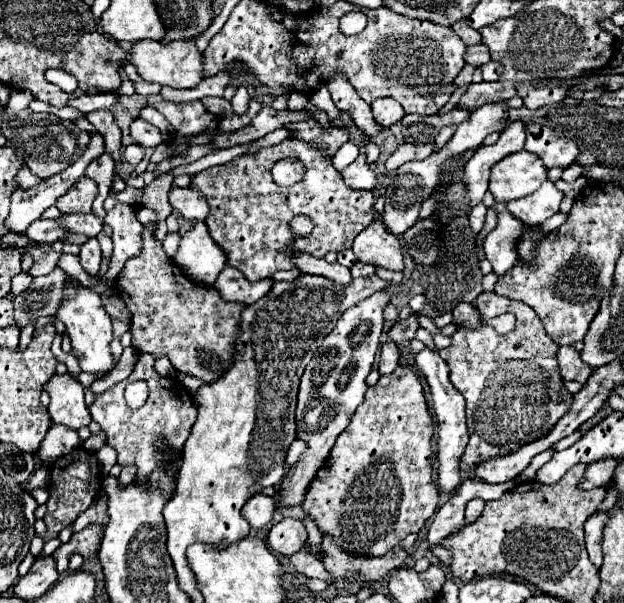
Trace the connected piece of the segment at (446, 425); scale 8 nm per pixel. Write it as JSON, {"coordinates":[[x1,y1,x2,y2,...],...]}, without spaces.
{"coordinates":[[425,348,423,352,415,354,415,364,417,368,423,372,429,388,431,388,431,396,433,396,433,410,437,416,437,424,439,424,439,452,437,452,437,460,439,460,439,488,445,494,453,494,455,488,461,484,459,478,459,460,461,454,469,442,469,434,467,434,467,426,465,426,465,400,463,396,453,388,453,384,449,382,449,370,447,364,441,360,441,356,435,350]]}

